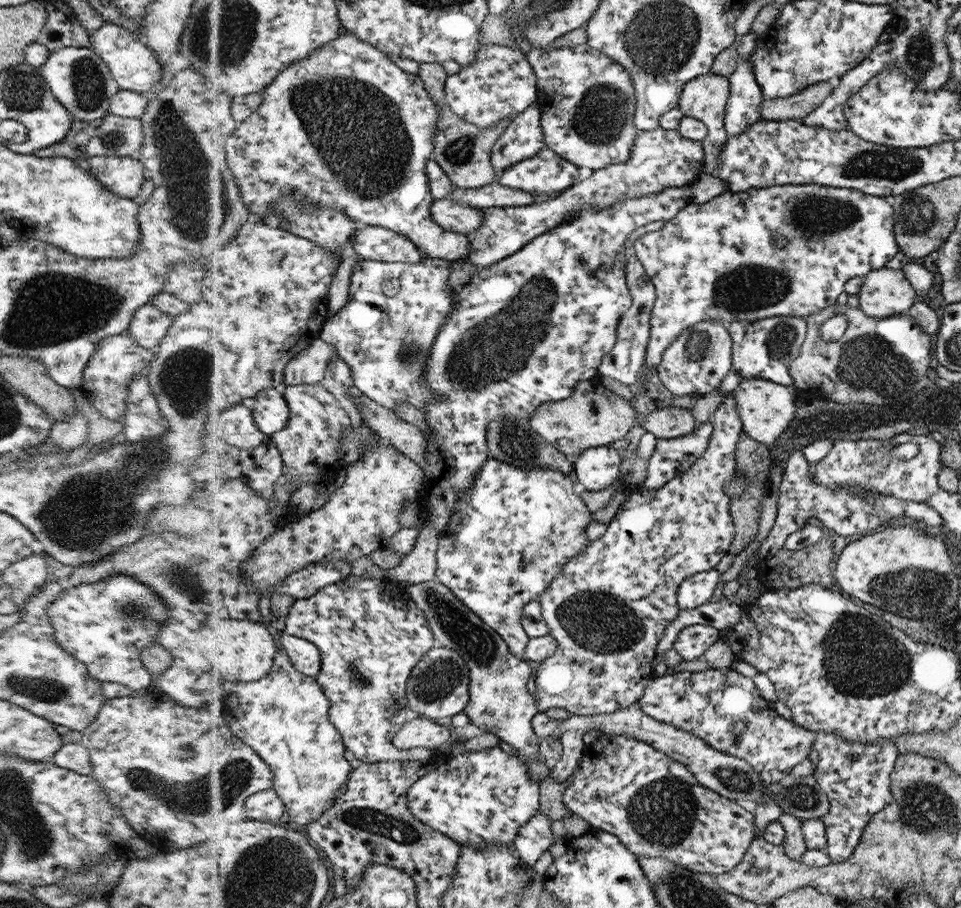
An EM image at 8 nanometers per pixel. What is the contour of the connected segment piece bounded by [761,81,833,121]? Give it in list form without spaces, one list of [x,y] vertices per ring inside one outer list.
[[[825,81],[786,98],[765,98],[761,104],[762,119],[801,120],[808,113],[814,112],[832,94],[832,91],[832,86]]]

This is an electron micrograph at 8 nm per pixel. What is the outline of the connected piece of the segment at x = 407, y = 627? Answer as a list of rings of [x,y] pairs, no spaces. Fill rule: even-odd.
[[[350,575],[348,578],[342,579],[336,584],[332,584],[323,588],[318,594],[315,594],[312,598],[297,599],[291,606],[290,612],[287,615],[286,620],[287,627],[286,632],[291,635],[298,635],[300,638],[310,639],[310,642],[315,642],[323,654],[323,669],[321,673],[317,676],[318,682],[321,684],[322,688],[329,695],[333,706],[330,711],[330,716],[333,723],[341,731],[342,736],[345,738],[346,746],[350,752],[351,757],[355,760],[357,764],[359,763],[377,763],[380,761],[407,761],[407,760],[423,760],[430,761],[434,759],[437,755],[437,751],[431,749],[418,749],[414,751],[403,751],[400,750],[395,745],[395,738],[397,734],[404,728],[404,725],[413,716],[409,708],[409,694],[407,690],[409,689],[410,679],[413,677],[414,670],[422,662],[422,659],[431,651],[437,648],[437,637],[436,631],[432,630],[431,622],[429,621],[428,615],[425,610],[422,610],[421,606],[411,596],[409,588],[404,587],[400,583],[390,582],[389,579],[370,579],[370,577],[358,577]]]

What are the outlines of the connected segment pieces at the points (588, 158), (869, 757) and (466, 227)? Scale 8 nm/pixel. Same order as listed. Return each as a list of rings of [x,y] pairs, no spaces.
[[[588,43],[573,48],[532,48],[529,62],[536,71],[542,93],[541,127],[548,151],[556,152],[578,167],[591,168],[593,171],[624,163],[632,157],[633,144],[637,140],[635,124],[632,124],[637,110],[637,92],[629,70]]]
[[[816,732],[810,759],[815,766],[813,777],[829,799],[829,814],[821,818],[825,824],[826,849],[832,863],[844,862],[857,850],[864,828],[872,816],[881,813],[894,801],[892,772],[899,755],[890,739],[876,742],[850,742],[842,734]]]
[[[437,199],[433,204],[433,217],[446,230],[458,231],[458,234],[472,233],[484,224],[484,209],[460,205],[448,199]]]

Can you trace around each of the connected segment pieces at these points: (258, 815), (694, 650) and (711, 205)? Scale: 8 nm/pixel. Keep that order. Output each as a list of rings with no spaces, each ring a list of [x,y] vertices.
[[[276,788],[254,795],[247,803],[247,816],[252,820],[277,822],[286,812],[285,800]]]
[[[703,624],[688,625],[678,633],[673,649],[679,652],[684,660],[694,660],[702,656],[719,637],[717,628]]]
[[[782,185],[761,189],[748,189],[744,193],[724,191],[704,204],[691,202],[678,212],[677,216],[665,221],[664,227],[659,231],[646,233],[635,241],[636,255],[645,267],[646,274],[651,278],[656,288],[657,300],[650,316],[652,327],[652,340],[649,341],[647,361],[642,369],[641,377],[649,378],[646,373],[652,367],[659,368],[664,361],[665,351],[677,338],[690,327],[698,325],[701,321],[726,322],[727,325],[734,320],[756,321],[771,317],[809,317],[837,303],[838,296],[845,291],[846,282],[850,278],[864,277],[868,273],[885,267],[886,262],[892,260],[900,251],[897,245],[895,232],[895,210],[893,206],[884,201],[884,197],[864,194],[851,188],[835,189],[834,187],[820,185]]]

